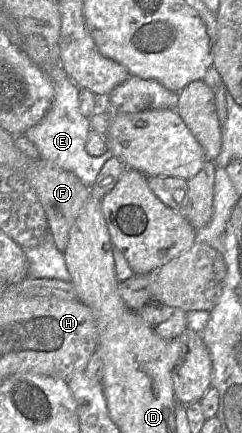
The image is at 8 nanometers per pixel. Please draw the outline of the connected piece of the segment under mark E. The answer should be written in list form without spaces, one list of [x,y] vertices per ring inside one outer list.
[[[43,66],[43,71],[53,82],[54,102],[44,118],[28,129],[24,136],[37,147],[40,158],[51,161],[62,169],[72,172],[83,184],[90,188],[105,162],[114,155],[109,149],[99,157],[90,156],[86,152],[85,144],[91,126],[90,119],[83,116],[79,110],[80,88],[60,66]]]

